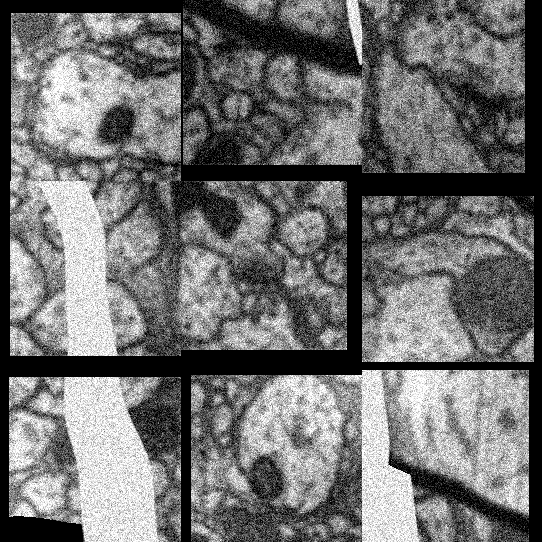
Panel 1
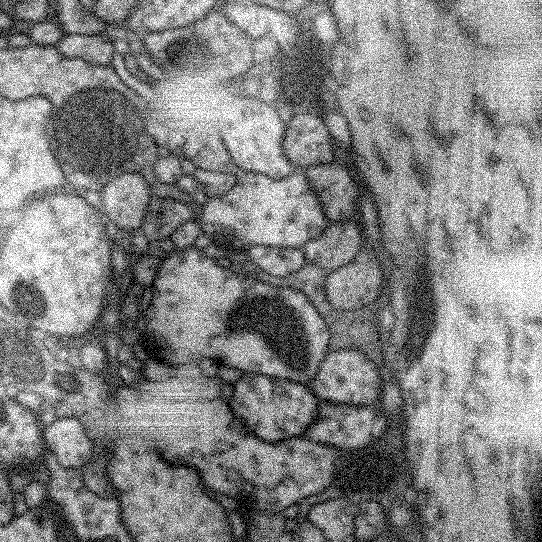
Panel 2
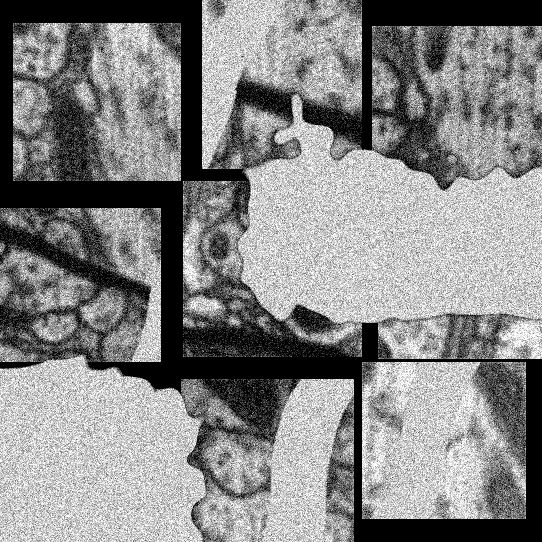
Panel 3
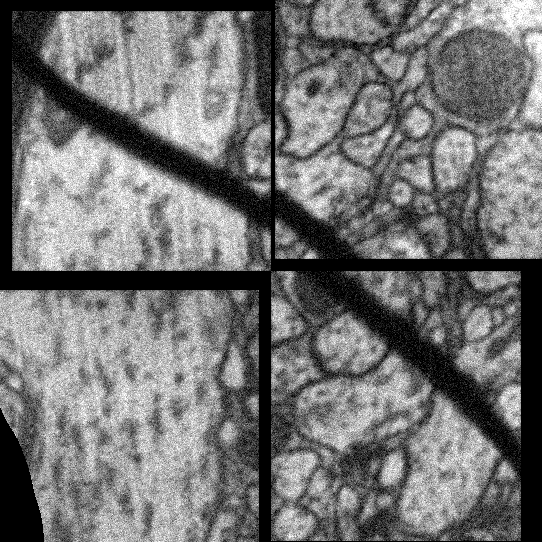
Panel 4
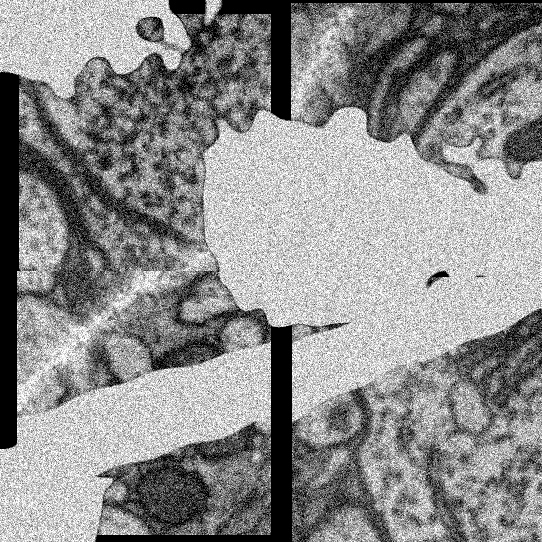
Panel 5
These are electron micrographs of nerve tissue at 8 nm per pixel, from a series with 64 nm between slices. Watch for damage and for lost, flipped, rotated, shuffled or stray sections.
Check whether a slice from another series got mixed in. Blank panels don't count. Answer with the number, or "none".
5

